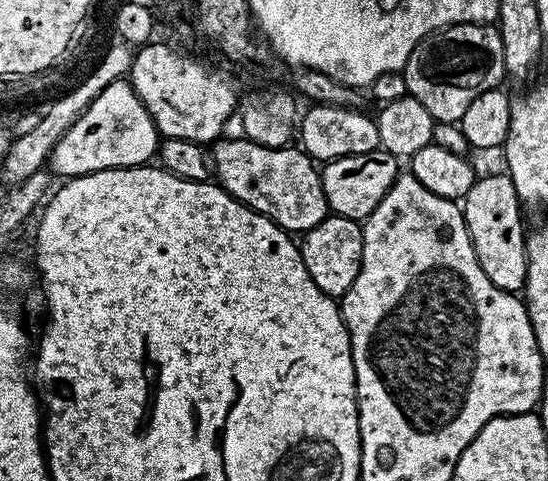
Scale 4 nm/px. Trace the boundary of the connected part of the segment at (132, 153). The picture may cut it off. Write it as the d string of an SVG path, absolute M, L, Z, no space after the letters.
M117 80L109 83L64 131L63 137L51 149L49 169L52 174L60 173L60 178L70 179L102 169L138 167L148 164L160 145L161 134L130 80Z

